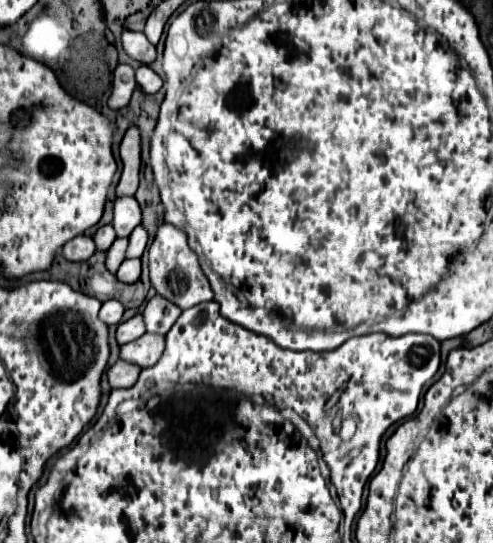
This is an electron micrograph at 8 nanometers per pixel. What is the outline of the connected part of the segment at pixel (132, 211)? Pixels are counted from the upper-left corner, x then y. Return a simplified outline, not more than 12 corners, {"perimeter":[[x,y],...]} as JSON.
{"perimeter":[[134,197],[114,201],[112,227],[128,237],[140,225],[140,205]]}

